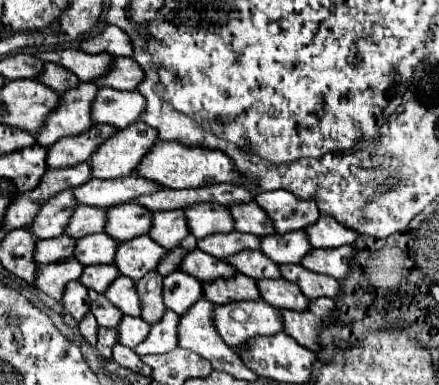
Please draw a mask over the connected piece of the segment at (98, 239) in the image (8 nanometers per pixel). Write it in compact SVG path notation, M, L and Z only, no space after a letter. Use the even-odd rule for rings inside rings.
M92 234L88 238L76 240L76 260L84 266L90 264L112 264L118 242L108 234Z

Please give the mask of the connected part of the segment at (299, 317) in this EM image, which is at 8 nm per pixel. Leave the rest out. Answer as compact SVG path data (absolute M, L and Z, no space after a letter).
M332 298L310 300L308 310L304 312L284 310L284 332L288 332L288 336L294 338L300 346L318 352L320 350L318 332L330 318L328 314L332 314L332 310L334 310Z

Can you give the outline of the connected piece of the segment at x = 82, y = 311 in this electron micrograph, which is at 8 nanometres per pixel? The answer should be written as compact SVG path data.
M78 280L68 282L68 286L64 288L62 306L64 306L66 312L72 314L72 318L76 322L80 322L86 316L86 312L90 310L90 306L88 306L88 290Z

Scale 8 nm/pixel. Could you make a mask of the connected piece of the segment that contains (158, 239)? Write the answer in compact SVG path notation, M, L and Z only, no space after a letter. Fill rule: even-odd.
M164 210L164 212L154 212L152 218L152 234L156 244L172 250L180 244L180 240L188 234L186 228L186 218L182 210Z

